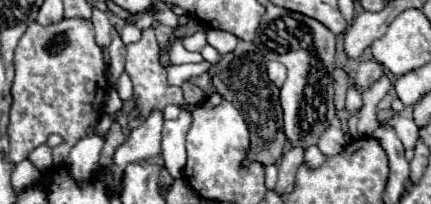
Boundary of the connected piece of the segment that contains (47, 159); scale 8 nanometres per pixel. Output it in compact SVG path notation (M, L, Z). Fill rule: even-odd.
M42 144L42 146L38 146L36 150L30 152L28 160L30 160L40 172L44 172L44 170L52 168L52 148L50 148L48 144Z

